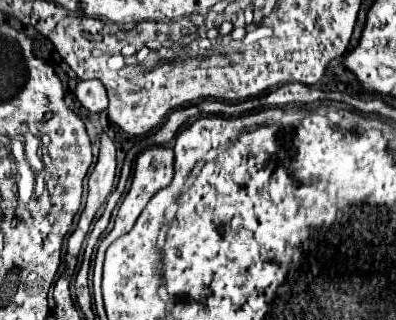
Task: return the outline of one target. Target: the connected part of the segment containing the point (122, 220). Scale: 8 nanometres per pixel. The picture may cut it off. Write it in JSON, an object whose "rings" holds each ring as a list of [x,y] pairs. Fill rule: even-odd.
{"rings":[[[150,147],[150,149],[146,149],[146,151],[142,151],[142,153],[138,155],[136,165],[134,165],[132,185],[130,185],[130,191],[126,193],[126,197],[122,199],[122,205],[120,205],[118,215],[116,215],[116,221],[114,221],[114,229],[104,237],[104,241],[100,243],[100,247],[98,247],[98,251],[96,251],[96,259],[94,259],[94,261],[96,261],[98,265],[102,265],[104,253],[106,253],[106,249],[108,249],[108,245],[114,243],[120,235],[124,235],[124,233],[128,233],[128,231],[132,229],[132,225],[134,225],[136,219],[140,217],[142,209],[148,205],[148,201],[152,199],[152,195],[154,195],[158,189],[170,185],[170,181],[172,181],[172,163],[174,163],[174,153],[172,153],[170,147]]]}

